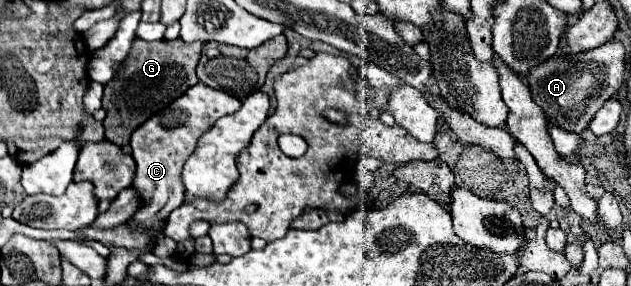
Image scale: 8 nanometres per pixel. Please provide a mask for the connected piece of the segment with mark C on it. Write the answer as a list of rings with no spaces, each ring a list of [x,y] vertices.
[[[196,84],[188,88],[184,96],[174,100],[164,112],[148,118],[136,132],[130,136],[132,146],[132,158],[136,162],[136,176],[132,186],[142,196],[142,208],[136,212],[136,220],[142,224],[152,224],[156,228],[156,234],[160,234],[166,226],[166,222],[160,226],[160,220],[166,220],[168,214],[178,208],[184,202],[184,184],[180,178],[180,170],[192,150],[196,148],[196,140],[224,114],[234,114],[240,108],[240,100],[234,96],[228,96],[226,92],[214,90],[204,84]]]

